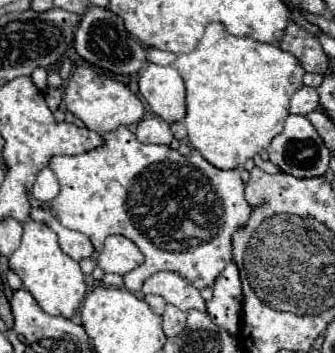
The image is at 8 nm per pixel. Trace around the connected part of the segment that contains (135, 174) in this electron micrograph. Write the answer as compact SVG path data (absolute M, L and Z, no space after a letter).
M118 127L102 135L104 145L82 155L64 155L50 161L50 169L60 181L60 193L52 201L52 211L68 229L84 233L96 251L102 249L108 235L124 235L136 243L144 255L142 267L124 275L128 291L140 291L142 283L158 271L174 271L188 279L196 289L212 287L222 269L232 261L232 233L242 227L250 215L250 205L244 199L244 183L238 169L218 169L208 163L198 151L180 155L168 145L146 145L136 139L128 127Z

